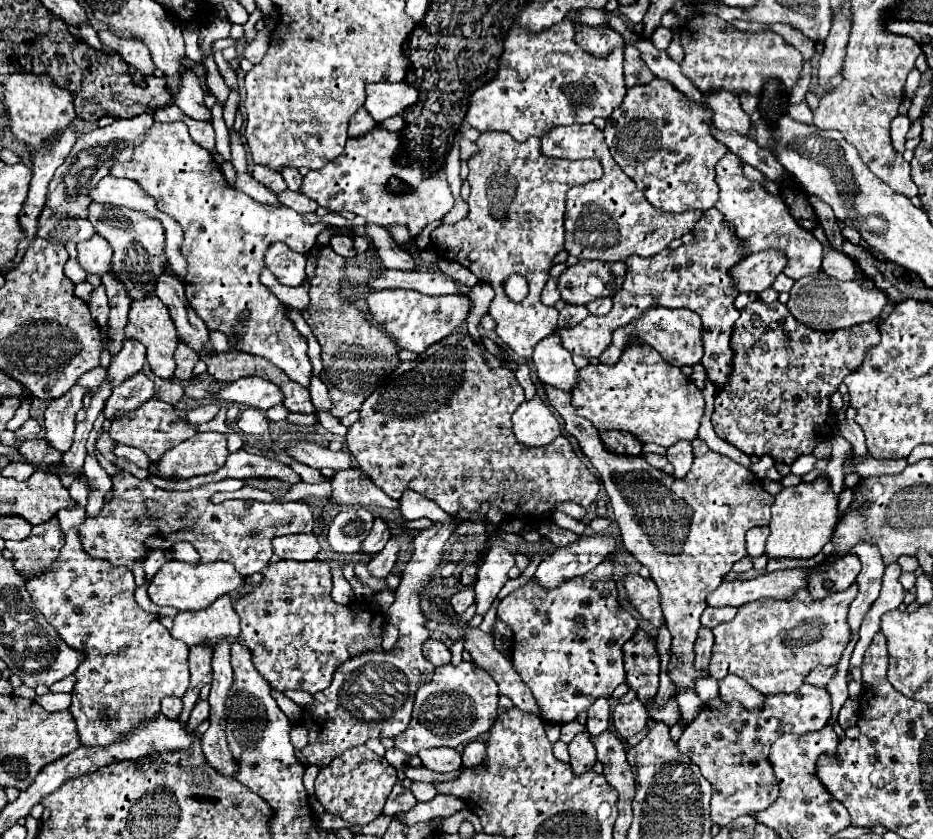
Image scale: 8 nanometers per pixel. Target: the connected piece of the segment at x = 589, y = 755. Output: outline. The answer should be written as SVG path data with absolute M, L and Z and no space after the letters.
M588 732L578 734L568 744L568 752L570 752L570 766L572 766L572 772L576 772L576 776L588 772L596 764L596 750L594 750L594 744L590 742Z

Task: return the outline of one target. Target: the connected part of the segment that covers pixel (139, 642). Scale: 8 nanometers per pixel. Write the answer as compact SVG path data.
M80 504L56 514L66 534L66 544L50 572L30 578L26 590L60 638L86 654L84 664L74 674L76 686L70 712L82 746L108 746L118 736L138 728L146 718L156 716L162 698L184 696L190 682L188 646L174 640L158 616L136 604L136 584L130 570L84 554L76 534L76 526L84 522L84 516L86 510Z

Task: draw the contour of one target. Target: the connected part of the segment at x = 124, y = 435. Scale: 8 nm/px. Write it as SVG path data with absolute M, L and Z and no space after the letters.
M158 398L144 402L144 406L138 406L136 410L132 410L132 414L124 414L120 418L114 418L114 422L110 426L110 438L114 442L144 450L152 464L160 462L160 458L166 450L184 442L186 438L192 438L194 434L196 434L196 426L192 426L184 418L180 418L172 404L166 404Z

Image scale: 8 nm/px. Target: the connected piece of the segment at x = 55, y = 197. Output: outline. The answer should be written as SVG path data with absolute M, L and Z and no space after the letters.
M144 112L136 118L116 118L112 126L106 128L94 128L86 134L82 134L64 164L56 170L50 188L48 188L48 202L46 206L52 208L54 212L72 212L78 216L86 218L88 204L92 202L88 198L88 192L104 178L110 174L110 166L116 162L126 162L132 158L132 148L138 146L138 142L144 140L146 130L154 124L154 112Z

